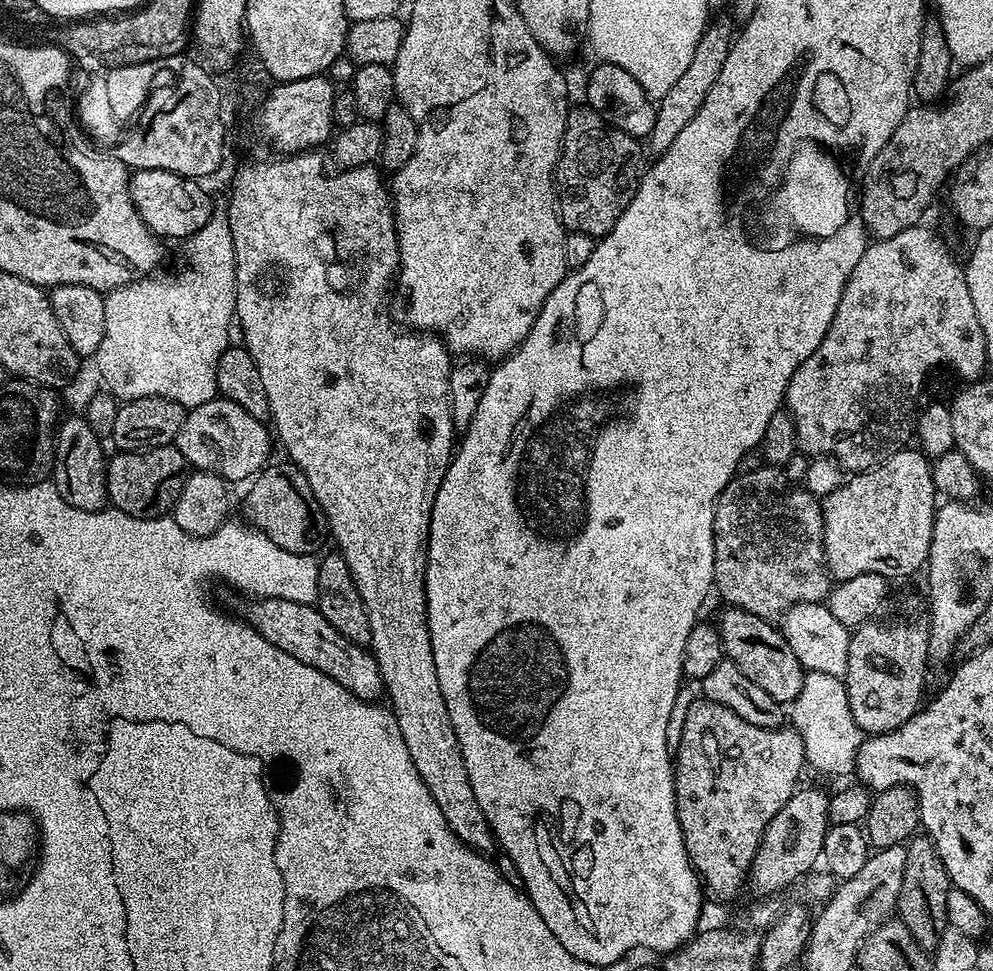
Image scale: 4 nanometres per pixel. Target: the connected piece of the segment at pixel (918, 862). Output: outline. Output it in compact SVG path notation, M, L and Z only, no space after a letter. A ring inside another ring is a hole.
M917 834L906 844L906 870L902 870L902 890L898 894L898 919L910 930L914 942L926 950L935 950L938 938L948 929L947 896L952 891L952 879L938 858L934 842L926 834Z

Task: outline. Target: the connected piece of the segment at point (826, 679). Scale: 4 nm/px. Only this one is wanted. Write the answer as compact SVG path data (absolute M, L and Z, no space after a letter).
M805 671L802 690L790 705L790 724L804 743L804 759L828 776L849 776L856 771L856 755L866 734L850 714L845 681L834 674Z

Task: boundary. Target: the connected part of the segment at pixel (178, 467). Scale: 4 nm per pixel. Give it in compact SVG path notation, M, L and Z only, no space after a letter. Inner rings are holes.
M171 444L152 448L148 452L119 451L115 455L106 464L108 504L134 518L169 515L190 475L190 465L182 452Z

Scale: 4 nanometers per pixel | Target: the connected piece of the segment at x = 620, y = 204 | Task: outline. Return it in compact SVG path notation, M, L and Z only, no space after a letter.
M581 106L569 111L554 173L558 211L568 232L599 238L612 229L636 192L636 167L640 164L636 155L640 148L642 152L642 144L637 137L618 130L593 108Z

